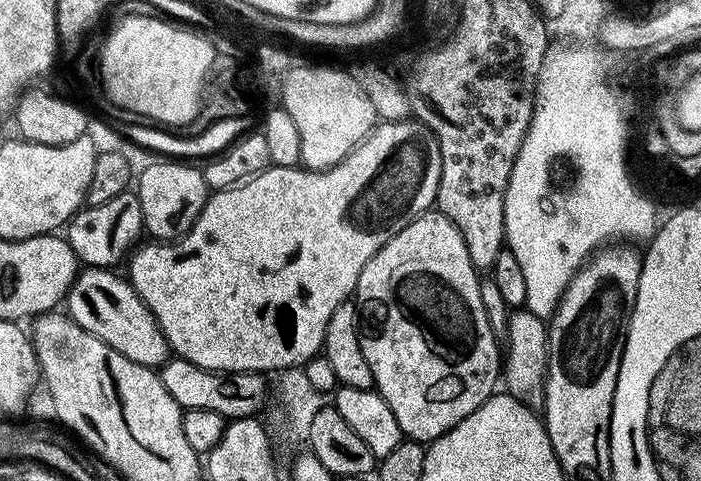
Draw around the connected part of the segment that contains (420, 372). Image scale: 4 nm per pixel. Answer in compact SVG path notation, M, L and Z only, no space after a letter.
M429 210L423 212L414 222L407 224L398 234L394 234L390 238L390 242L386 242L386 246L382 246L382 250L378 250L378 254L374 254L374 258L370 258L370 262L366 262L366 266L358 278L354 296L355 299L360 299L361 313L359 312L359 315L361 317L364 315L368 319L368 328L372 331L368 337L365 335L362 340L364 357L372 372L375 391L379 392L381 398L390 406L401 433L409 441L431 442L440 436L445 436L453 426L466 419L471 412L478 411L481 404L493 395L495 388L492 387L498 384L498 377L502 372L502 348L501 345L496 345L496 336L492 333L491 322L488 321L490 313L485 308L480 293L482 280L481 277L476 276L479 276L478 270L472 264L470 250L462 238L458 226L454 226L454 222L450 222L450 218L446 218L438 210Z

